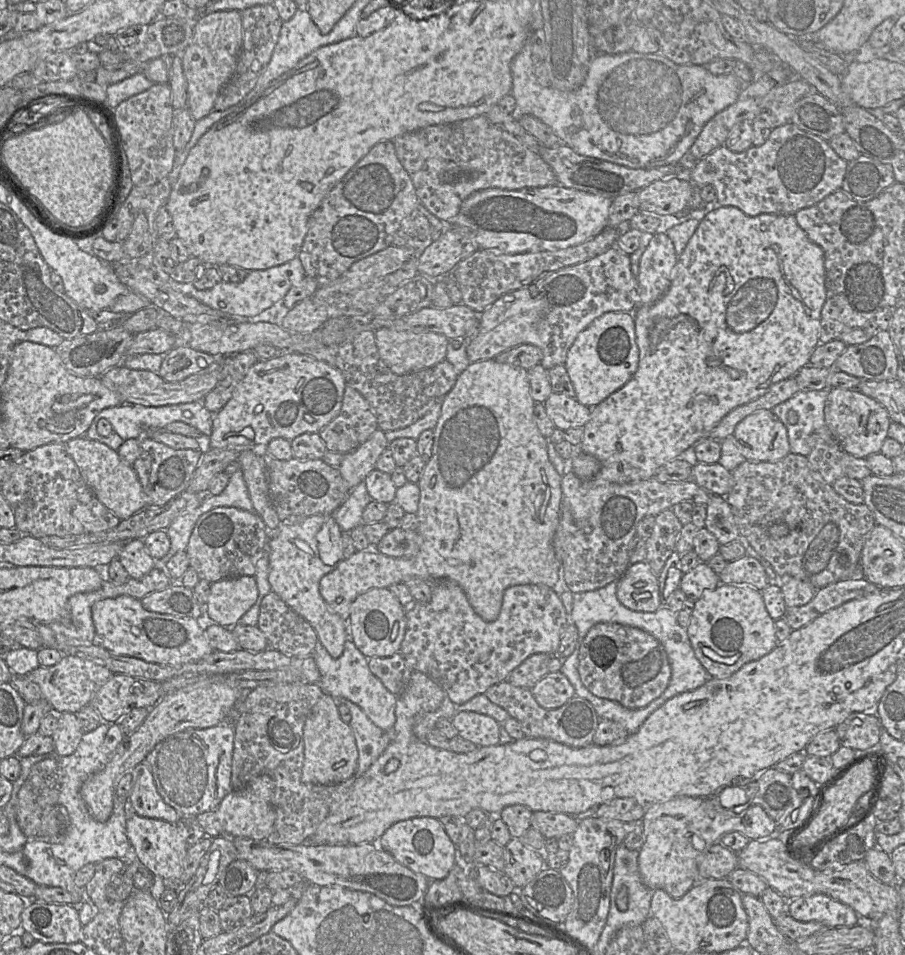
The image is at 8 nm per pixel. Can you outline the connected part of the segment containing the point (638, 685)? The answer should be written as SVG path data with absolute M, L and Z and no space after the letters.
M597 623L579 647L578 673L595 696L616 701L629 709L647 706L667 688L671 666L662 644L649 633L618 623Z

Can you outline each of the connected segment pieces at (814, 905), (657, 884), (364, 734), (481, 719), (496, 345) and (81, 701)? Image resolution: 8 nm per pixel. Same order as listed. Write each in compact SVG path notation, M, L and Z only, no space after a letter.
M825 894L803 896L795 899L788 914L800 922L819 922L825 927L852 927L858 922L858 914L848 905Z
M679 796L670 800L646 806L641 820L643 845L639 850L638 867L644 884L651 890L665 890L671 897L680 899L698 881L698 865L709 847L732 831L737 831L750 840L761 840L769 836L776 828L776 822L760 807L750 806L742 813L733 813L723 808L714 797Z
M339 699L351 713L351 727L358 750L358 766L354 776L365 773L380 757L391 741L391 732L385 732L367 717L359 706L347 699Z
M464 711L456 713L451 721L458 736L472 742L477 747L499 744L500 724L490 716Z
M614 246L600 255L560 269L528 287L509 292L497 299L480 314L479 334L467 345L467 358L470 363L491 360L519 345L531 344L540 349L539 364L548 371L565 363L567 352L578 334L595 319L608 312L633 313L637 306L637 281L631 272L630 257Z
M63 655L53 666L38 666L28 674L36 683L43 697L58 715L64 712L76 713L89 705L95 693L112 677L113 673L105 666L76 655Z

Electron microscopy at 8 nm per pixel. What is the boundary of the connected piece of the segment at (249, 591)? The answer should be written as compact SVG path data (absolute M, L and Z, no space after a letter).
M254 576L225 578L211 583L205 604L205 618L211 623L231 628L253 606L258 589Z

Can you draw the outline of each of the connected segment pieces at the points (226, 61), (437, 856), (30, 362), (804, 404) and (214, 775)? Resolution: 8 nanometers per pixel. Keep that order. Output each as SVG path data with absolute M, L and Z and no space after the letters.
M237 10L216 11L200 15L193 25L190 44L181 54L182 67L187 80L186 108L195 121L214 110L214 103L222 88L232 78L243 42L242 15Z
M417 817L397 822L383 833L377 845L401 865L429 880L444 879L455 865L456 846L436 818Z
M23 341L14 345L6 380L1 388L1 420L13 448L24 452L50 443L67 443L84 436L93 419L108 407L123 404L117 393L108 389L100 377L80 377L70 372L55 349L43 344Z
M829 389L799 391L790 399L776 405L772 412L787 429L790 453L808 456L818 440L828 433L824 406Z
M233 723L177 732L160 741L146 756L156 789L179 815L196 816L214 810L233 789L231 785L234 743Z

